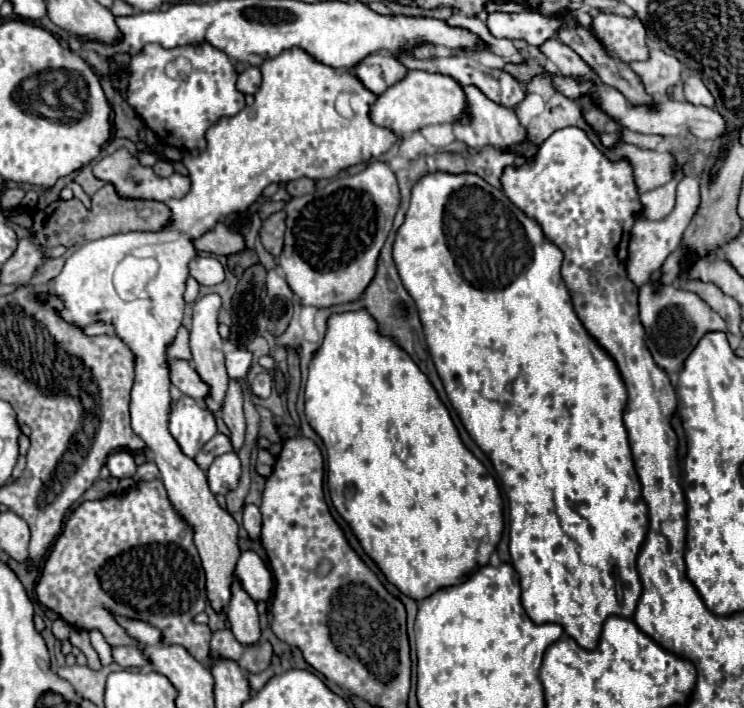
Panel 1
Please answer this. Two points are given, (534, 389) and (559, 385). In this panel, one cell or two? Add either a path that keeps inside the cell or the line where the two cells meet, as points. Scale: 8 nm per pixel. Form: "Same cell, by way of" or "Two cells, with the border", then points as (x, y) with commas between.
Same cell, by way of (545, 376)

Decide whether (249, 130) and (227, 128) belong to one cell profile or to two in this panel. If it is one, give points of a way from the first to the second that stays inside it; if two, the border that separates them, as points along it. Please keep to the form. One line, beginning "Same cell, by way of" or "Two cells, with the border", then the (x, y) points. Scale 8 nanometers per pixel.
Same cell, by way of (237, 129)

